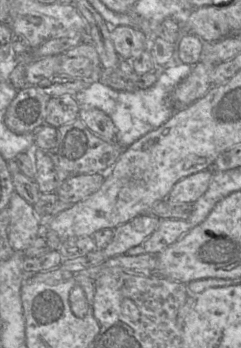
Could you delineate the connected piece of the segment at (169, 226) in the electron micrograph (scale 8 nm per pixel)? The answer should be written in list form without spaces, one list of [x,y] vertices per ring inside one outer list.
[[[160,219],[156,230],[141,244],[145,252],[157,255],[192,229],[187,220]]]

